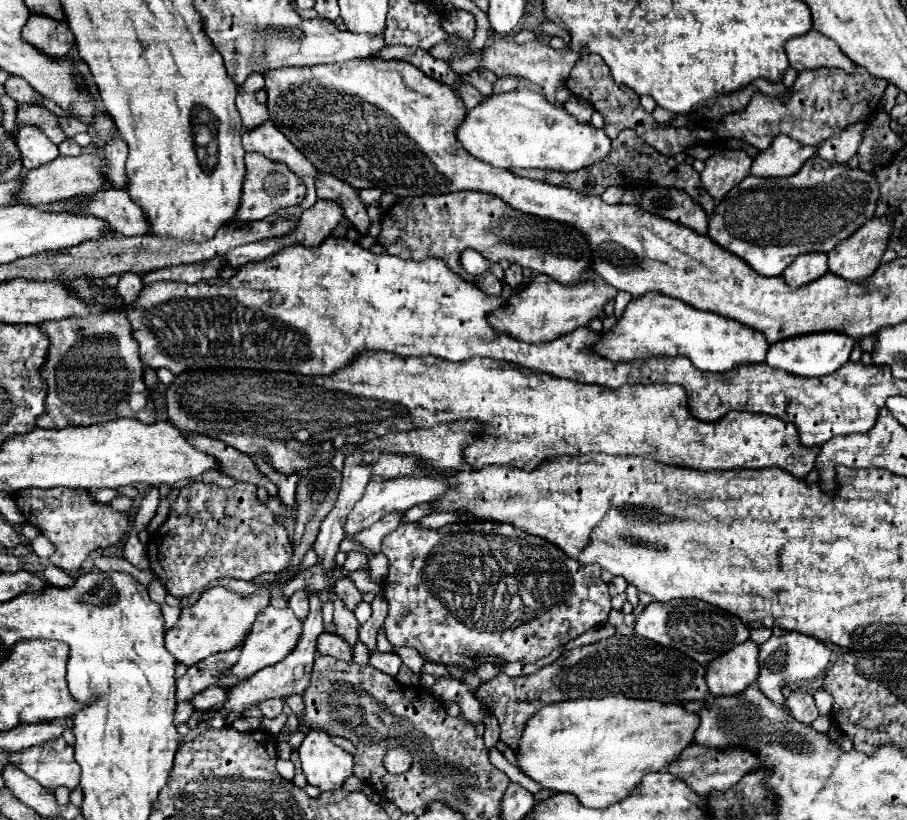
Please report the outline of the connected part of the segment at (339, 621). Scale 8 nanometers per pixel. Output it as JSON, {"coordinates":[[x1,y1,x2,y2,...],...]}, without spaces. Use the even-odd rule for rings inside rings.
{"coordinates":[[332,585,328,587,328,599,334,603,334,625,336,625,336,633,338,633,346,643,354,645,354,643,358,641,356,631,358,631,360,623,356,621,354,613,352,613,350,609,346,609,346,607,342,605,342,601,336,597]]}

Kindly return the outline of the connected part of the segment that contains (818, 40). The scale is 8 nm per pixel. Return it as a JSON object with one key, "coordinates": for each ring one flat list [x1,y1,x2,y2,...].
{"coordinates":[[810,29,806,35,794,37,786,43,786,55,790,61,790,67,794,67,798,73,806,69,818,69,818,67,836,67,844,69,846,73,854,71,854,63,830,41,828,37,822,37,822,33]]}

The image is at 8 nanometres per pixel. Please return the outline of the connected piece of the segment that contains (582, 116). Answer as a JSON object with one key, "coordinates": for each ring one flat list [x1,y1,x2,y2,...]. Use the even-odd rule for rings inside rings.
{"coordinates":[[572,97,572,99,564,105,564,109,566,109,570,115,574,115,580,123,590,123,590,115,594,113,594,107,590,105,590,101,584,101,584,99,580,99,580,97]]}

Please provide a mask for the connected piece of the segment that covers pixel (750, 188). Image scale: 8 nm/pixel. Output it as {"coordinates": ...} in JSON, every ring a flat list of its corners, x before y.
{"coordinates":[[814,155,792,177,758,179,754,175,748,175,718,203,716,213,710,217,708,237,720,247,744,259,758,275,778,277,798,255,812,251,822,251,822,253,832,251,838,241,850,237,868,219,874,217,876,203,878,203,878,183,874,181,872,173,860,169,848,169,848,165,830,163]]}

